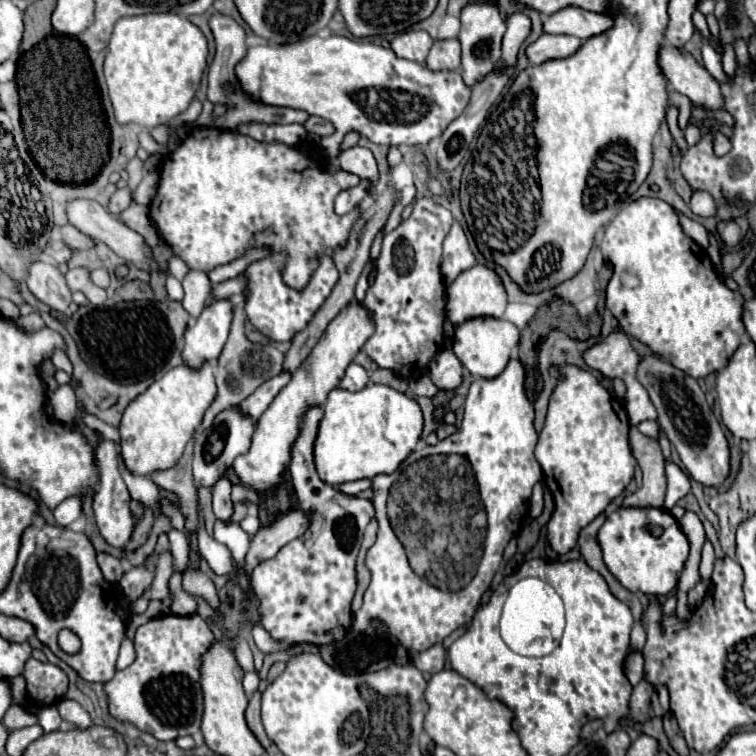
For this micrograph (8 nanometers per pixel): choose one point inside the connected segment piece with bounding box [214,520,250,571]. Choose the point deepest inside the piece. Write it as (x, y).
(232, 535)

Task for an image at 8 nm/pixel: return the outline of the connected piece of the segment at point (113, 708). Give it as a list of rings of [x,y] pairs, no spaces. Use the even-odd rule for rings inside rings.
[[[160,616],[136,630],[134,646],[136,646],[136,660],[126,670],[120,670],[114,674],[110,682],[104,684],[104,692],[110,702],[110,714],[114,714],[118,720],[132,722],[138,730],[150,732],[158,740],[176,740],[178,736],[194,736],[200,732],[202,722],[202,656],[206,654],[206,648],[214,644],[214,634],[210,626],[198,616]]]

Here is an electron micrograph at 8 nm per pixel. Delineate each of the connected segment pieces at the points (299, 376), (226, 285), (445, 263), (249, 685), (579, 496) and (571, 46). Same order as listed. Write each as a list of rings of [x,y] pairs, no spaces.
[[[352,300],[348,306],[344,306],[338,316],[328,324],[310,356],[292,374],[292,380],[280,390],[268,410],[258,418],[258,428],[252,436],[250,450],[234,460],[234,470],[246,488],[254,492],[272,490],[280,482],[280,476],[290,462],[290,446],[298,436],[298,424],[302,414],[314,404],[324,404],[328,392],[338,386],[346,366],[354,360],[358,350],[372,334],[374,316],[370,316],[370,310],[358,300]]]
[[[242,276],[234,278],[234,280],[226,280],[226,282],[220,282],[220,284],[214,284],[212,286],[212,298],[214,300],[226,300],[234,294],[240,294],[244,290],[244,284],[246,280]]]
[[[460,222],[452,224],[452,230],[448,232],[444,240],[444,256],[442,256],[442,276],[446,284],[450,284],[460,272],[472,268],[476,264],[476,258],[470,250],[468,238],[460,226]]]
[[[246,672],[246,674],[244,674],[242,686],[244,686],[244,692],[246,692],[248,696],[258,688],[258,684],[260,684],[260,678],[258,678],[256,672]]]
[[[564,366],[562,368],[562,380],[552,392],[546,424],[539,433],[538,446],[536,446],[536,458],[544,472],[544,482],[552,492],[554,498],[554,512],[548,520],[548,542],[554,552],[566,554],[576,546],[578,532],[588,526],[596,516],[600,516],[606,506],[624,492],[624,488],[634,478],[636,460],[628,446],[628,414],[612,394],[586,370],[580,370],[576,366]]]
[[[542,34],[536,42],[532,42],[526,48],[526,56],[530,64],[542,64],[552,58],[564,58],[574,54],[580,48],[582,40],[574,36],[554,36],[554,34]]]

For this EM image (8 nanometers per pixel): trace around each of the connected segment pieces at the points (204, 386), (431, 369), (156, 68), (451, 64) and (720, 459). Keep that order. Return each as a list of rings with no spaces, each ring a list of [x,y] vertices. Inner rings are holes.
[[[212,364],[200,370],[176,366],[166,376],[148,386],[146,392],[136,396],[124,410],[120,430],[120,458],[124,466],[136,476],[150,476],[156,470],[174,468],[180,460],[186,442],[198,428],[206,408],[216,396],[216,382]]]
[[[452,348],[440,350],[434,360],[428,364],[428,378],[440,390],[454,390],[462,382],[462,366],[460,360],[454,356]]]
[[[158,12],[118,20],[104,60],[104,74],[118,124],[136,122],[144,128],[168,124],[192,102],[206,70],[206,58],[206,38],[186,16]]]
[[[436,40],[434,46],[430,48],[426,64],[434,72],[458,70],[460,68],[460,44],[458,44],[458,40]]]
[[[656,356],[642,358],[638,366],[638,380],[648,390],[658,410],[658,424],[666,432],[668,440],[674,444],[688,474],[702,486],[720,488],[726,482],[726,478],[732,474],[730,446],[698,382],[692,376],[684,374],[682,370],[674,368],[672,364],[658,360]]]

